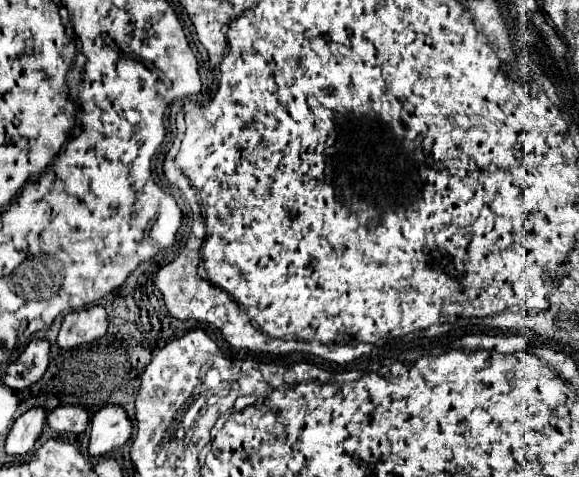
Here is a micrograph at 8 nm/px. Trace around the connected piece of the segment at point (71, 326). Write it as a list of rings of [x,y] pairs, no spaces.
[[[88,307],[80,311],[72,311],[64,317],[60,333],[58,333],[58,347],[68,351],[82,343],[92,343],[106,335],[106,311],[104,307]]]

